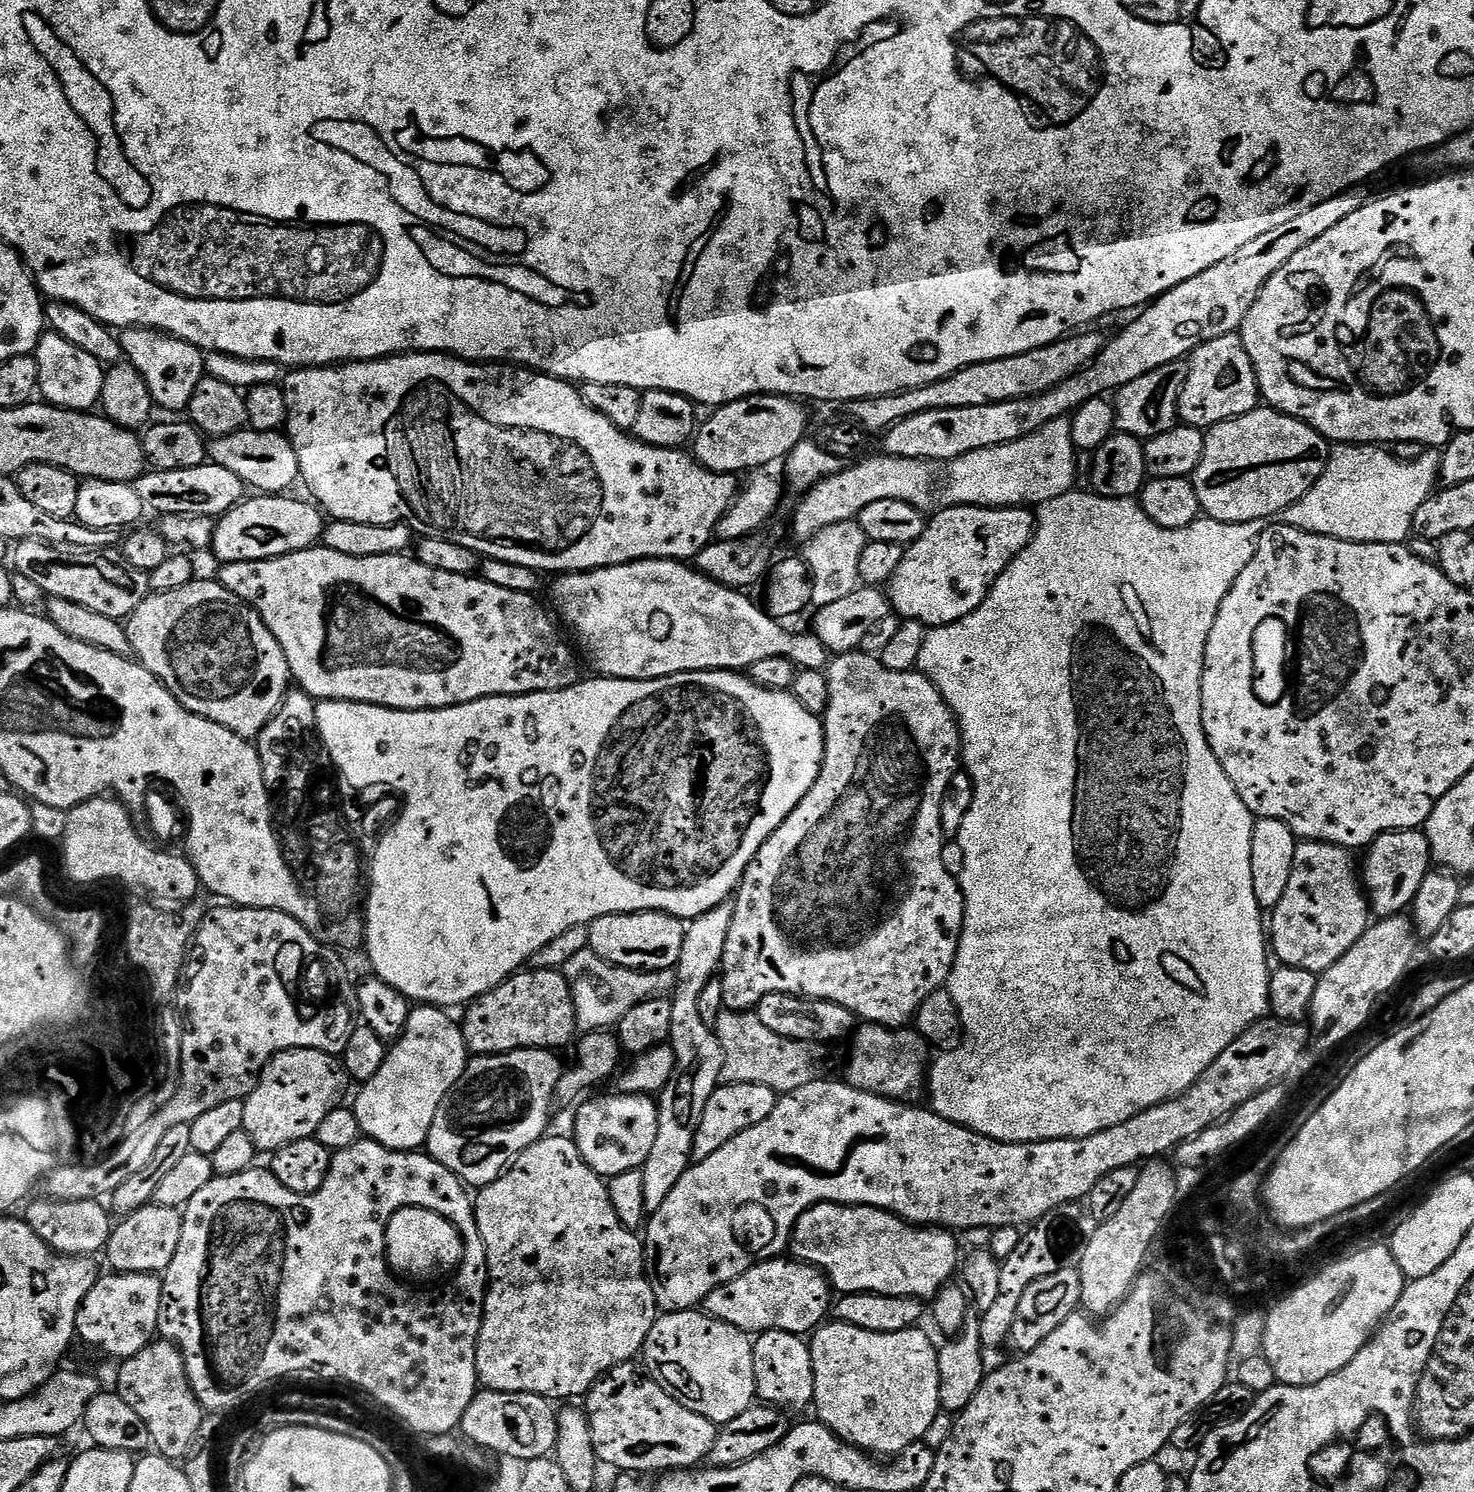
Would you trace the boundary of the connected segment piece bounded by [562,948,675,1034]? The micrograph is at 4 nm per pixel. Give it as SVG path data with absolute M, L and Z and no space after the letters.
M583 948L570 958L563 966L564 978L571 990L571 998L575 1010L576 1029L579 1033L605 1031L619 1025L622 1017L629 1013L635 1005L640 1005L642 1001L653 998L654 996L664 996L671 993L675 988L675 971L668 969L658 972L642 972L630 970L626 967L618 967L606 963L599 958L589 948Z

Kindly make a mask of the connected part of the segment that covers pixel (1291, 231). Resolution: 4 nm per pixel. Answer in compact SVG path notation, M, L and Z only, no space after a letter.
M1360 190L1340 192L1334 198L1326 198L1326 202L1318 202L1318 206L1310 206L1310 210L1298 214L1298 218L1254 238L1254 242L1246 242L1246 246L1230 254L1230 258L1222 258L1222 262L1210 266L1210 270L1202 270L1202 274L1174 286L1174 290L1152 301L1137 315L1141 316L1133 324L1126 325L1118 336L1105 343L1091 364L1049 392L986 406L914 414L883 433L883 451L898 458L953 460L962 454L970 454L970 450L1002 446L1034 434L1034 430L1046 426L1046 422L1075 413L1086 402L1119 392L1122 386L1134 382L1134 378L1142 378L1142 374L1150 374L1150 370L1158 370L1158 366L1191 357L1195 348L1214 342L1214 338L1239 333L1246 314L1250 314L1250 306L1254 306L1258 294L1262 294L1262 286L1266 286L1266 282L1270 282L1298 250L1306 250L1310 242L1334 230L1338 222L1350 218L1350 214L1364 203L1366 196Z

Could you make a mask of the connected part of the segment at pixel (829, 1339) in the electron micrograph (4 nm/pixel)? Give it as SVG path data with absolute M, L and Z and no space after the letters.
M825 1322L821 1324L815 1332L811 1333L810 1343L808 1346L808 1349L810 1350L810 1358L812 1359L812 1365L814 1366L814 1409L816 1408L815 1419L819 1421L819 1423L822 1423L828 1427L829 1430L831 1430L838 1438L842 1438L848 1444L853 1444L856 1448L862 1449L863 1452L871 1452L880 1458L895 1458L899 1456L901 1452L906 1450L906 1446L921 1443L921 1441L924 1439L924 1435L928 1429L930 1429L931 1423L934 1422L936 1416L942 1412L942 1409L940 1407L940 1379L938 1378L938 1358L940 1357L940 1354L937 1345L932 1345L931 1338L928 1337L926 1333L920 1331L921 1329L919 1327L914 1327L902 1330L898 1334L874 1334L870 1330L862 1330L858 1326L850 1326L849 1324L842 1324L839 1322Z

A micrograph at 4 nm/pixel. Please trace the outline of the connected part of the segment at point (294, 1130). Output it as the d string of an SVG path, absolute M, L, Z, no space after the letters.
M288 1048L276 1053L260 1071L254 1090L244 1100L243 1132L265 1154L277 1152L290 1142L315 1137L322 1118L337 1107L341 1072L337 1057L322 1050Z

